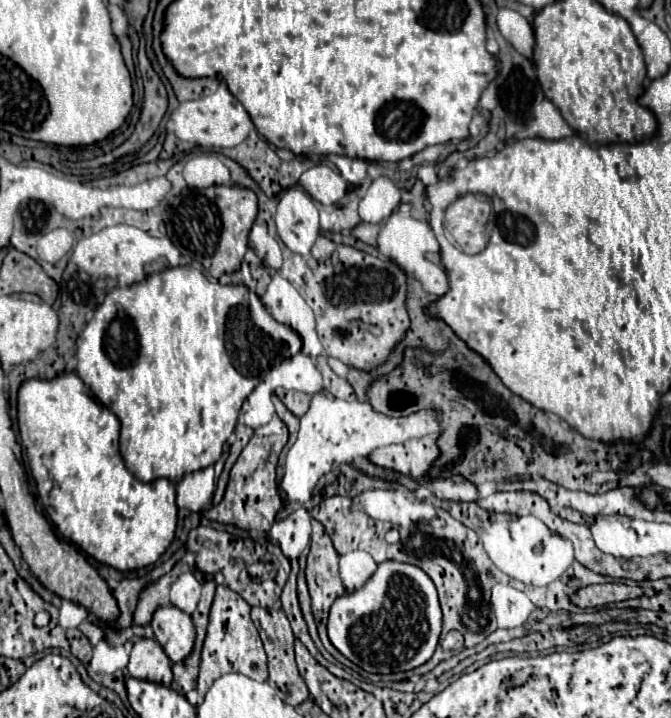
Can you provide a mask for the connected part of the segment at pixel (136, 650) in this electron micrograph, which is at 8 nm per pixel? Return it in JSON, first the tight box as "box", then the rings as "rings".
{"box":[128,639,172,685],"rings":[[[140,639],[134,643],[130,653],[128,671],[136,679],[170,685],[172,683],[172,663],[164,649],[154,639]]]}

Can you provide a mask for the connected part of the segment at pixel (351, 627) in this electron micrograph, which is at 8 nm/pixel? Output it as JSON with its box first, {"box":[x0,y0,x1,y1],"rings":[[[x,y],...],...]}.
{"box":[328,561,442,673],"rings":[[[384,561],[360,591],[336,599],[330,607],[328,637],[352,663],[368,673],[410,671],[426,663],[442,631],[442,609],[432,579],[416,565]]]}

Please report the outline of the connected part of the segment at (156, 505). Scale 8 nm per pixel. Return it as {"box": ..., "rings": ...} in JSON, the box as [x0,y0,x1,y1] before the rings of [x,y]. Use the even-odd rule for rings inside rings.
{"box":[18,373,176,571],"rings":[[[64,373],[52,381],[24,381],[18,391],[18,429],[22,445],[26,445],[38,497],[64,539],[80,545],[98,563],[118,571],[134,571],[160,559],[170,547],[176,531],[176,487],[168,479],[140,483],[126,469],[118,451],[118,417],[100,405],[96,395],[76,373]]]}

